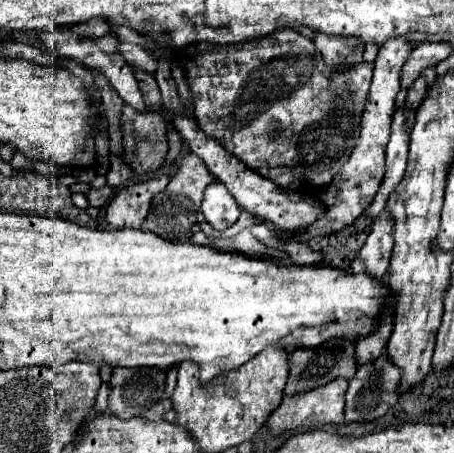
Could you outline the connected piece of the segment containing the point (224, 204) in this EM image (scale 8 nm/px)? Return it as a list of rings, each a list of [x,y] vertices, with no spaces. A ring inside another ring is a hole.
[[[221,183],[207,185],[201,211],[207,223],[219,231],[225,227],[231,227],[239,219],[239,213],[241,213],[239,205],[235,203],[235,199],[231,199],[231,195],[227,195],[227,191],[223,191]]]

